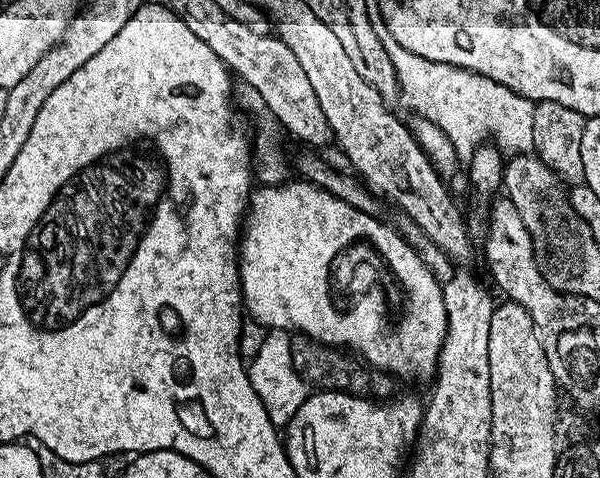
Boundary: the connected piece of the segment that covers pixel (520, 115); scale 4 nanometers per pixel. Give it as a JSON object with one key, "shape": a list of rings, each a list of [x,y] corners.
{"shape":[[[373,18],[372,24],[378,33],[378,41],[386,45],[386,53],[390,53],[390,61],[394,61],[402,99],[416,110],[413,112],[419,118],[430,120],[450,137],[461,160],[471,160],[472,154],[489,140],[508,157],[527,155],[533,150],[536,108],[533,100],[514,93],[506,85],[495,83],[490,77],[479,75],[477,71],[418,57],[418,53],[410,53],[410,49],[394,41],[383,18]]]}

